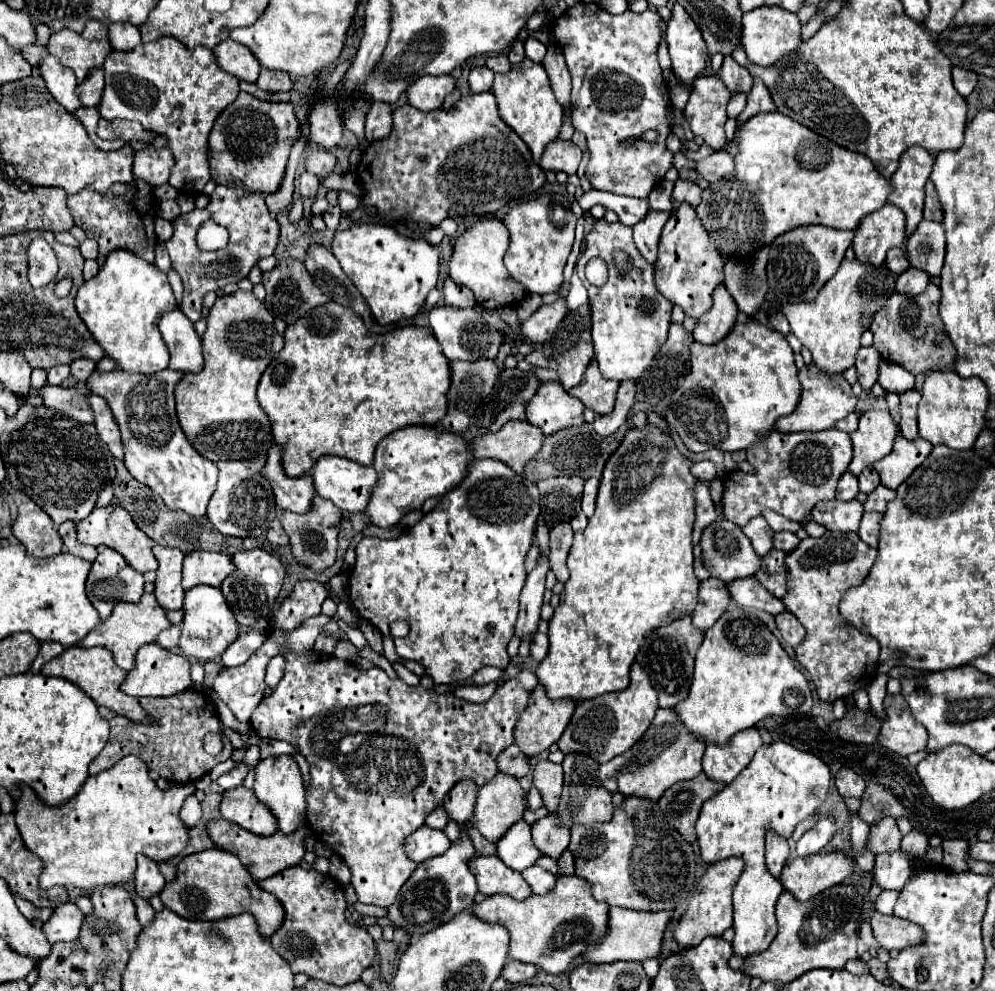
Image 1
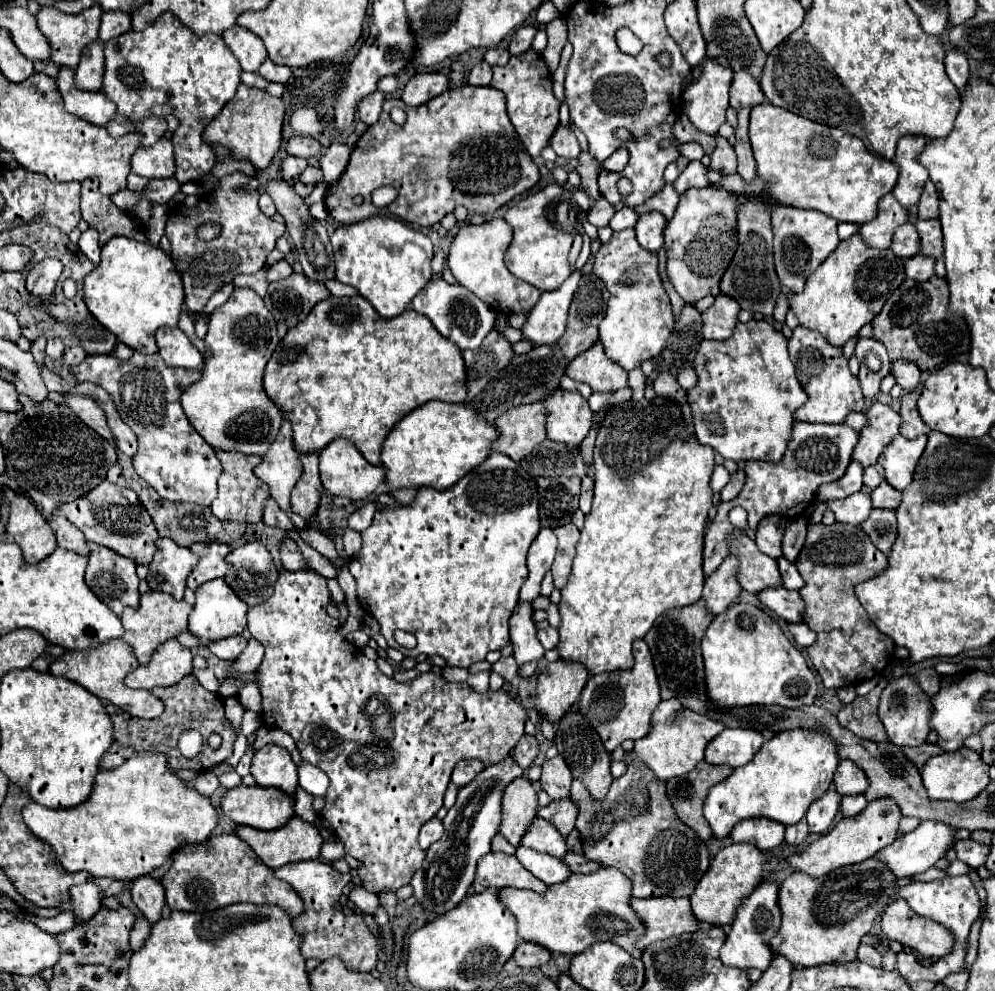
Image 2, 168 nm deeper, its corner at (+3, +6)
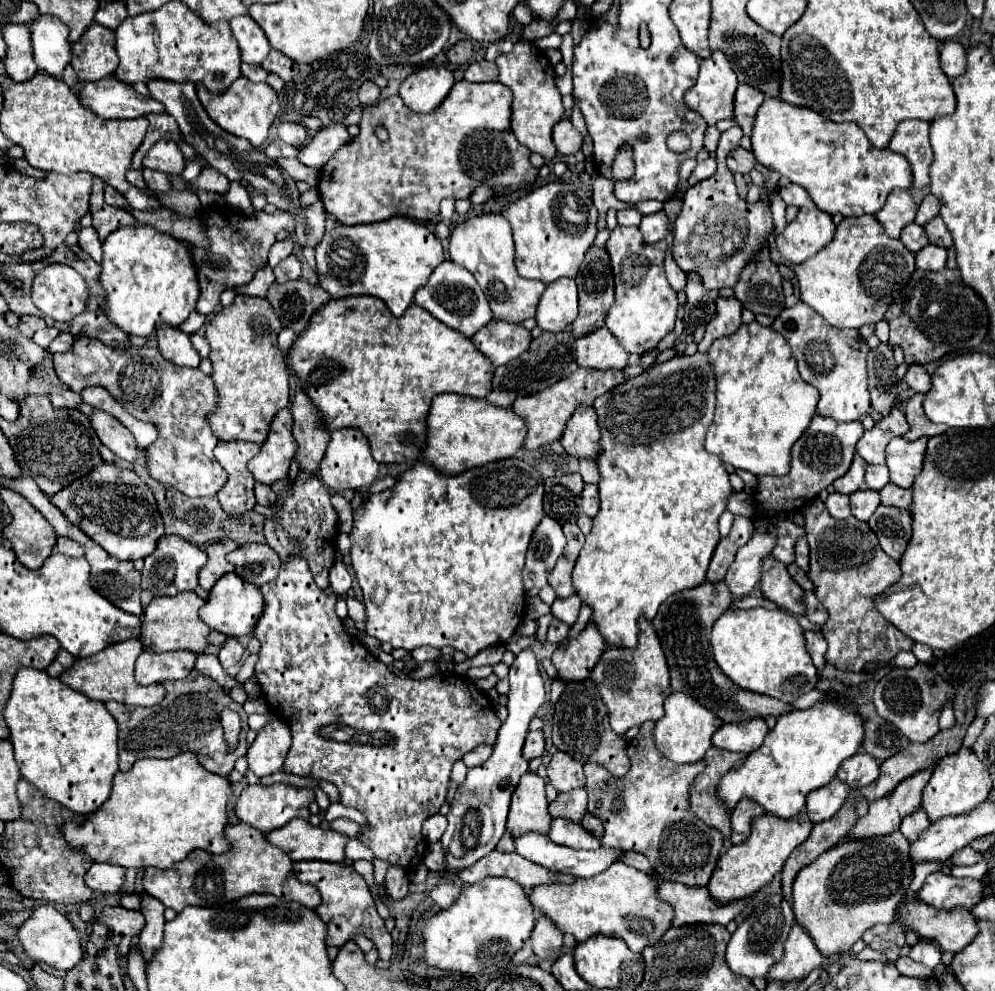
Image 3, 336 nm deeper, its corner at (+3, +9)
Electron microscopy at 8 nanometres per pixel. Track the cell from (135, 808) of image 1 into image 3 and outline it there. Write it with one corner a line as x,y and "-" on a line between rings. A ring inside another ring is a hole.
187,751
171,759
139,759
127,773
115,775
113,793
97,813
87,815
85,825
65,823
63,835
97,863
117,863
125,869
167,869
197,847
211,853
229,851
223,833
229,823
229,797
231,781
207,771
195,753

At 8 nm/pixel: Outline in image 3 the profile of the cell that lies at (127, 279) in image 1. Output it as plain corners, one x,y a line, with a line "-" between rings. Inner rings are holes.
151,225
121,227
113,231
103,243
103,263
101,263
101,285
107,291
107,317
129,335
151,337
161,325
181,325
197,305
197,295
201,291
197,271
193,271
193,259
189,259
189,247
185,241
173,235
161,233

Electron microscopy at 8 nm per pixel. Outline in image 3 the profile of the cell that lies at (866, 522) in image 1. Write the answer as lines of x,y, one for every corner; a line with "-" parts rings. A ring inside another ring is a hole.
881,505
873,519
869,519
869,527
877,533
881,547
887,551
889,557
901,559
905,547
911,539
911,515
909,511
901,511
897,507

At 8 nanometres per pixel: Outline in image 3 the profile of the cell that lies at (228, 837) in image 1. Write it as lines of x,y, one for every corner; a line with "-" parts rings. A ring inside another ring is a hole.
293,819
285,827
267,833
269,843
287,851
293,861
343,861
347,835
321,829
305,819

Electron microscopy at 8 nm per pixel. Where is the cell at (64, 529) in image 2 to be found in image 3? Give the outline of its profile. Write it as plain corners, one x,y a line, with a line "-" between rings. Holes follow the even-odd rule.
59,537
57,539
57,551
63,555
71,555
71,557
83,557
83,549
77,541
67,539
67,537

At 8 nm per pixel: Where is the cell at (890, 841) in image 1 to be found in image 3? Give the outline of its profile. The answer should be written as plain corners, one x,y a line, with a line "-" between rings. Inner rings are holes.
935,767
917,771
917,775
903,779
889,795
871,803
869,813
857,819
857,825
853,827
849,839
865,839
865,837
889,835
893,831
899,831
903,817
919,809
921,791
927,785
933,769

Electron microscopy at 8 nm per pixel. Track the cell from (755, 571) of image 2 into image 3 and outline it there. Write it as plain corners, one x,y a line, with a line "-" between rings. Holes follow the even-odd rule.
767,557
763,561
763,567
765,567
761,579
763,595
789,613
805,615
805,605
801,603
803,589
791,579
787,567
773,557

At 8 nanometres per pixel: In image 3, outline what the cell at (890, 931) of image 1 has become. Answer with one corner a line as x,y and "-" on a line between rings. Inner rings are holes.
911,899
901,905
899,915
903,927
909,927
923,939
935,939
943,951
951,953
959,953
967,947
979,931
977,919
963,907
955,907
953,911
937,911
927,903

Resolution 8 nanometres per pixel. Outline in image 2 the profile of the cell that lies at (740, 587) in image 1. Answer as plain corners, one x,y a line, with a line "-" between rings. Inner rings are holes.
777,586
777,588
763,590
757,598
767,610
775,612
779,618
783,618
787,622
801,622
805,604
797,592

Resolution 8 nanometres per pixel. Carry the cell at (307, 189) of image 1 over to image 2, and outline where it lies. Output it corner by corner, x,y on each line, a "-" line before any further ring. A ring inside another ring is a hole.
287,156
287,158
283,160
283,176
285,176
285,178
295,178
295,176
299,176
307,166
309,166
307,160
297,158
297,156

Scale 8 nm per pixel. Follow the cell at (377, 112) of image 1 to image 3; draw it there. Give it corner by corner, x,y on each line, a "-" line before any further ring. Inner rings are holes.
365,81
359,87
359,101
361,105
373,105
379,99
379,87
373,81

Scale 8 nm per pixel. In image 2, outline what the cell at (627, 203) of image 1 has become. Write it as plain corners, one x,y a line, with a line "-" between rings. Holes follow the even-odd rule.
623,206
621,210
615,212
615,216
611,218
609,226
613,230
625,230
625,228
633,228
637,224
637,212
629,206

